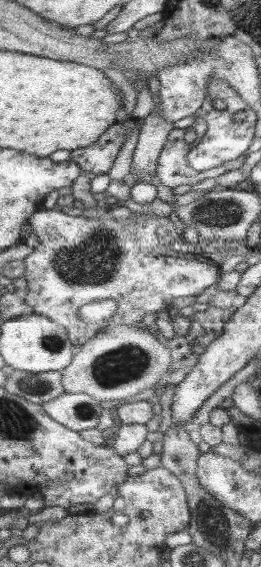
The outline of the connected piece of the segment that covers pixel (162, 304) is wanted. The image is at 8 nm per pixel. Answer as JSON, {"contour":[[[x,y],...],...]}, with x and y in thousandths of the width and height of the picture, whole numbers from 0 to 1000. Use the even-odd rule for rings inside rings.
{"contour":[[[226,365],[203,369],[161,367],[119,388],[126,407],[153,422],[153,434],[107,451],[92,462],[103,469],[96,489],[111,497],[100,531],[130,543],[130,550],[172,554],[238,575],[264,575],[280,582],[291,603],[333,605],[356,598],[341,589],[341,568],[310,557],[310,545],[356,533],[433,527],[456,534],[452,556],[441,568],[464,573],[548,573],[548,564],[579,550],[644,547],[678,526],[709,522],[762,522],[778,511],[824,504],[847,494],[839,464],[812,459],[778,443],[743,446],[670,444],[640,448],[632,434],[594,441],[594,416],[579,406],[625,399],[670,399],[644,381],[605,381],[571,376],[513,376],[494,393],[456,392],[421,374],[391,374],[375,384],[333,381],[295,383],[249,377]]]}

